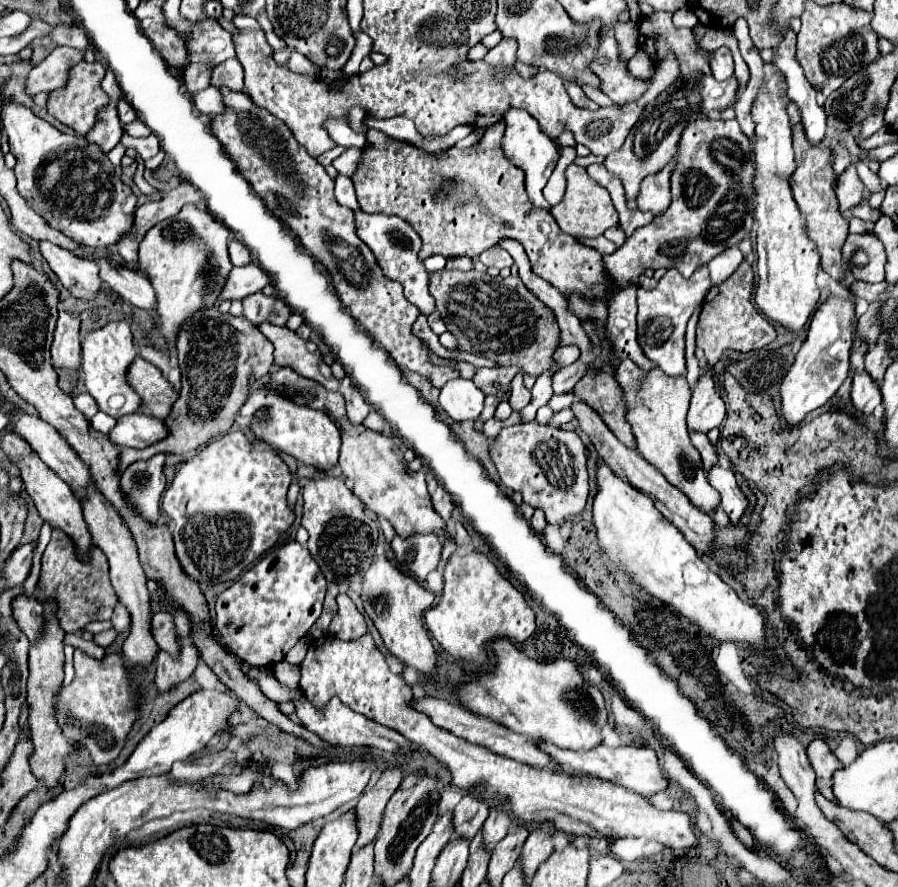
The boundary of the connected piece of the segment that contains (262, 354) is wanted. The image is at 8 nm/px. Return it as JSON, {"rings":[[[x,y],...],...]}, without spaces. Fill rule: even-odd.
{"rings":[[[219,309],[203,313],[203,317],[195,317],[191,325],[183,325],[183,333],[179,333],[177,341],[177,351],[183,381],[181,395],[165,419],[169,433],[165,439],[145,449],[129,449],[119,445],[117,473],[123,473],[127,465],[139,459],[149,459],[155,453],[189,453],[199,445],[205,445],[211,437],[227,433],[233,425],[235,415],[247,399],[251,379],[265,377],[273,363],[271,341],[245,317],[233,317],[229,313],[223,315]]]}

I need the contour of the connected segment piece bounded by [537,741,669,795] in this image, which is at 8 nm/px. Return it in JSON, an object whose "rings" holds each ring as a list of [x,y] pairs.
{"rings":[[[539,741],[539,749],[543,749],[551,761],[559,763],[561,767],[569,771],[579,771],[579,773],[595,773],[595,777],[603,777],[607,781],[615,781],[615,785],[621,785],[633,793],[639,795],[651,795],[657,791],[663,791],[667,787],[667,779],[663,777],[663,771],[659,769],[657,755],[649,747],[635,747],[635,745],[621,745],[621,747],[607,747],[607,745],[597,745],[589,751],[573,751],[573,749],[559,749],[551,743]]]}

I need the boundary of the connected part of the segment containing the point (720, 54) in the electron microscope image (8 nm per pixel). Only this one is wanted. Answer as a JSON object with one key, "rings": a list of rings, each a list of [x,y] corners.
{"rings":[[[727,47],[717,49],[713,61],[710,62],[710,67],[713,77],[719,81],[721,81],[721,77],[731,77],[734,67],[731,51]]]}

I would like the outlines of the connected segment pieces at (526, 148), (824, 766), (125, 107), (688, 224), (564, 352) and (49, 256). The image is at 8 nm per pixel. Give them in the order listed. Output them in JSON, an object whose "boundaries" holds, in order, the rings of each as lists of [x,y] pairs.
{"boundaries":[[[[507,109],[505,111],[505,123],[507,123],[507,129],[505,129],[505,135],[503,135],[503,149],[507,153],[507,157],[511,157],[511,161],[515,161],[515,165],[519,165],[523,171],[525,171],[525,177],[527,177],[527,195],[529,195],[529,201],[535,205],[535,207],[541,207],[541,209],[551,209],[547,205],[547,201],[543,199],[543,187],[559,159],[559,147],[553,139],[549,139],[537,125],[537,121],[525,113],[523,109]]],[[[815,739],[807,745],[807,757],[817,775],[817,789],[821,791],[823,797],[835,801],[835,797],[831,793],[831,773],[835,769],[843,767],[841,761],[831,753],[831,749],[827,747],[827,743],[823,739]]],[[[121,99],[121,101],[117,103],[117,109],[119,109],[119,119],[121,119],[121,123],[133,123],[133,121],[135,121],[135,111],[131,109],[131,105],[129,105],[125,99]]],[[[695,119],[691,121],[679,139],[677,153],[673,157],[673,171],[671,171],[671,205],[663,213],[663,217],[657,217],[649,225],[637,229],[623,247],[619,247],[615,253],[607,255],[605,269],[609,277],[613,277],[617,283],[635,283],[643,269],[653,263],[653,271],[657,269],[679,269],[679,273],[689,279],[693,271],[707,265],[713,257],[721,255],[725,249],[739,245],[745,237],[749,237],[753,227],[753,177],[755,177],[755,161],[753,153],[749,149],[749,139],[739,129],[739,123],[735,119],[723,121],[723,119]]],[[[565,345],[561,347],[559,351],[555,351],[555,369],[561,369],[561,367],[567,367],[571,365],[573,361],[577,361],[581,355],[581,349],[577,345]]],[[[39,241],[39,251],[47,259],[51,271],[75,297],[93,299],[101,291],[103,283],[95,263],[71,255],[71,251],[49,241]]]]}

